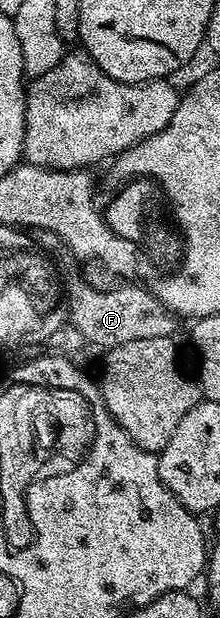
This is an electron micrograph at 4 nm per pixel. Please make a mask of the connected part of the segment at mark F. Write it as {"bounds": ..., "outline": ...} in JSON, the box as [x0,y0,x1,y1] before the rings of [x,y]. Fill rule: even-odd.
{"bounds":[62,263,177,349],"outline":[[[68,263],[62,267],[62,279],[66,284],[66,303],[68,299],[68,319],[76,326],[76,331],[84,339],[89,339],[96,347],[107,349],[126,345],[128,341],[147,341],[150,337],[175,336],[177,316],[166,309],[151,290],[132,285],[116,285],[109,291],[91,287],[86,280],[80,279],[76,272],[77,264]]]}

